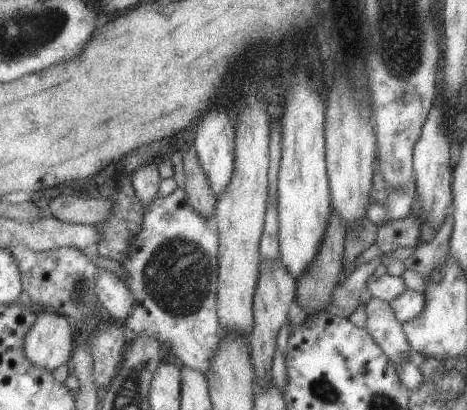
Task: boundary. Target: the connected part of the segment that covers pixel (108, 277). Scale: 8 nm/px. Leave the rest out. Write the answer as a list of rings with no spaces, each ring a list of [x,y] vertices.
[[[100,268],[95,282],[98,303],[107,310],[111,320],[123,323],[134,305],[129,289],[113,273]]]

